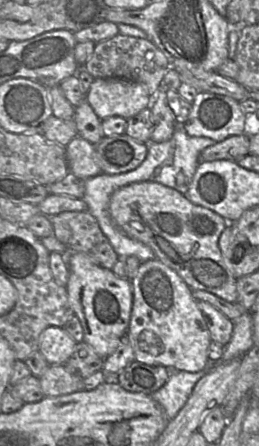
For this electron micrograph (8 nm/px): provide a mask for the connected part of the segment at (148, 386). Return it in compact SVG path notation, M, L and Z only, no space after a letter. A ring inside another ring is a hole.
M133 361L117 374L117 384L130 392L151 395L167 382L170 375L165 366L152 366Z

